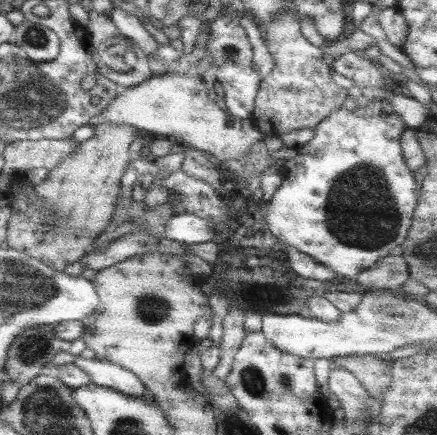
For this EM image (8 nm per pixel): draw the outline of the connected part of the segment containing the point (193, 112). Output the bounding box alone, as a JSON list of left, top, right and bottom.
[87,60,264,163]

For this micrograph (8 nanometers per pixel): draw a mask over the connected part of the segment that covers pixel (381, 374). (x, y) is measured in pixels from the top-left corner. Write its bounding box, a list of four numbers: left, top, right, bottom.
[329,355,389,399]

